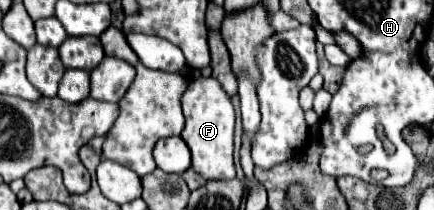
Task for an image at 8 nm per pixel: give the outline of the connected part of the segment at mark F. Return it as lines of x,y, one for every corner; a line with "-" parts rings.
213,76
193,78
187,84
187,90
181,96
183,114
185,114
185,128
181,138
187,142
193,154
193,168
205,180
233,180
235,166
233,166
233,126
235,126
235,108
231,98
225,90
215,82

